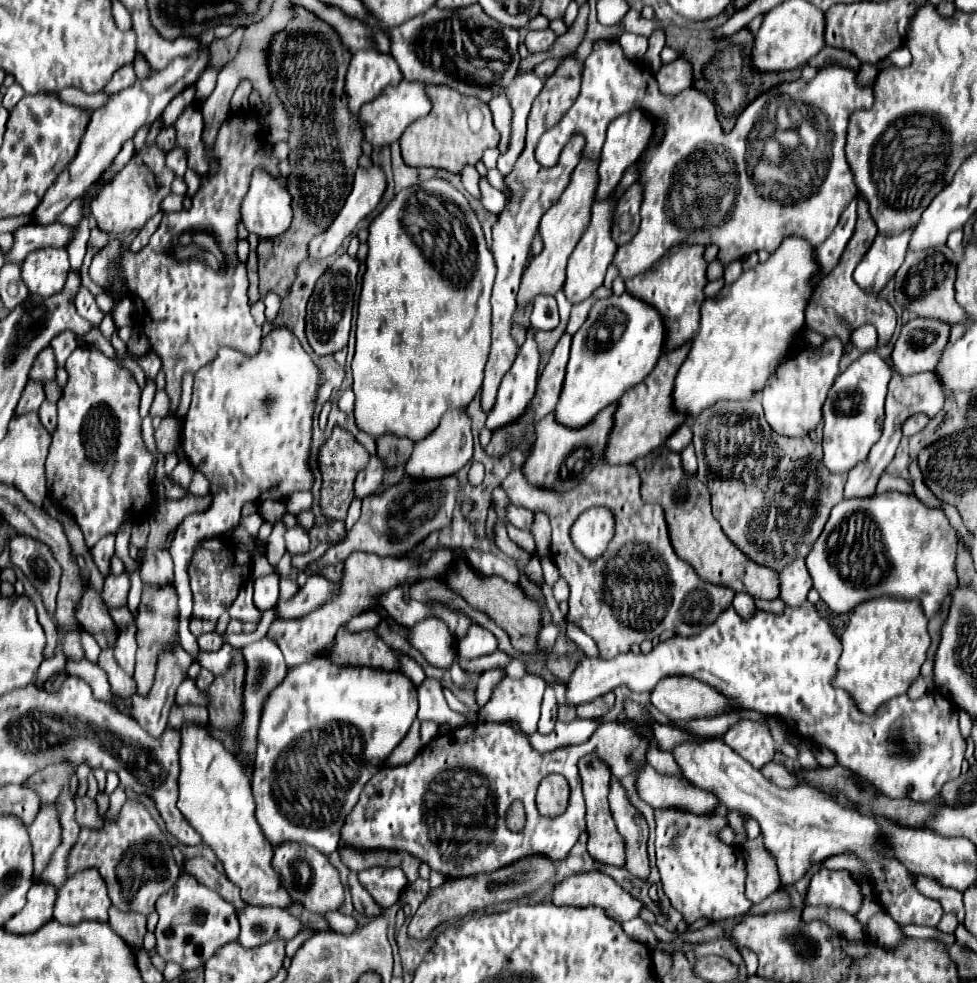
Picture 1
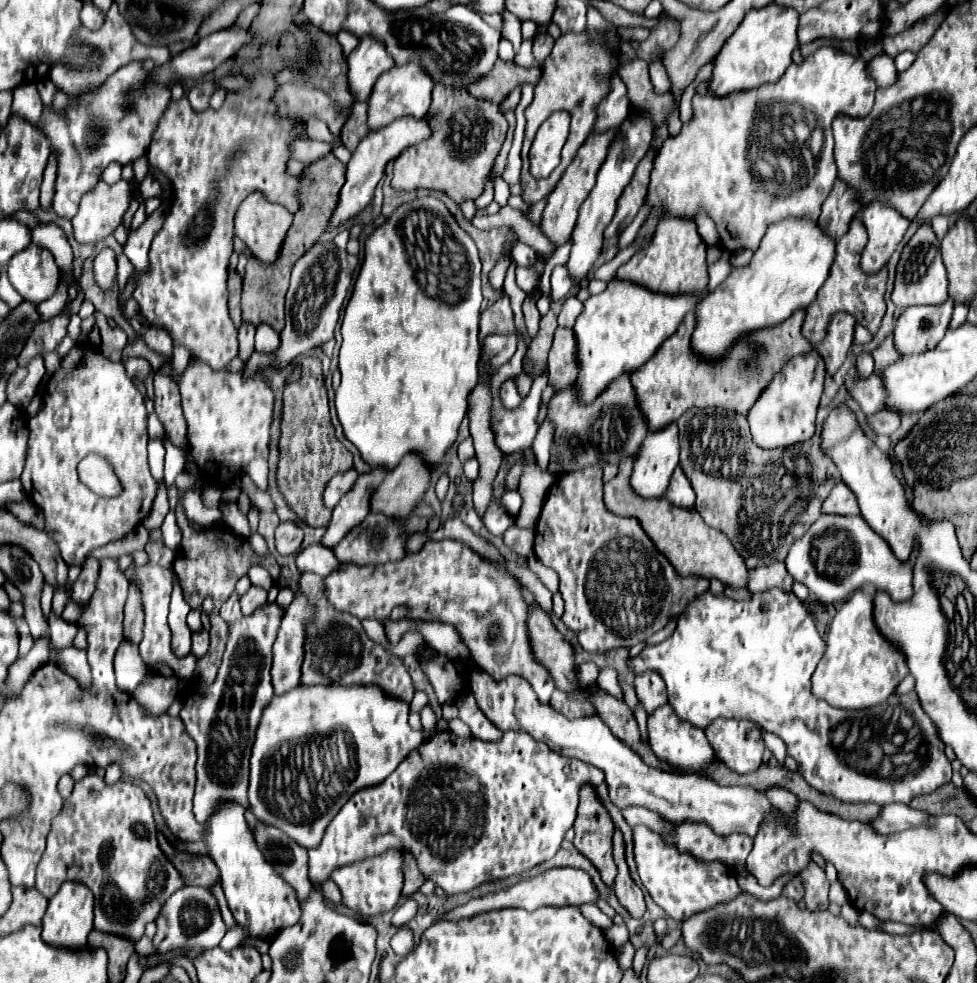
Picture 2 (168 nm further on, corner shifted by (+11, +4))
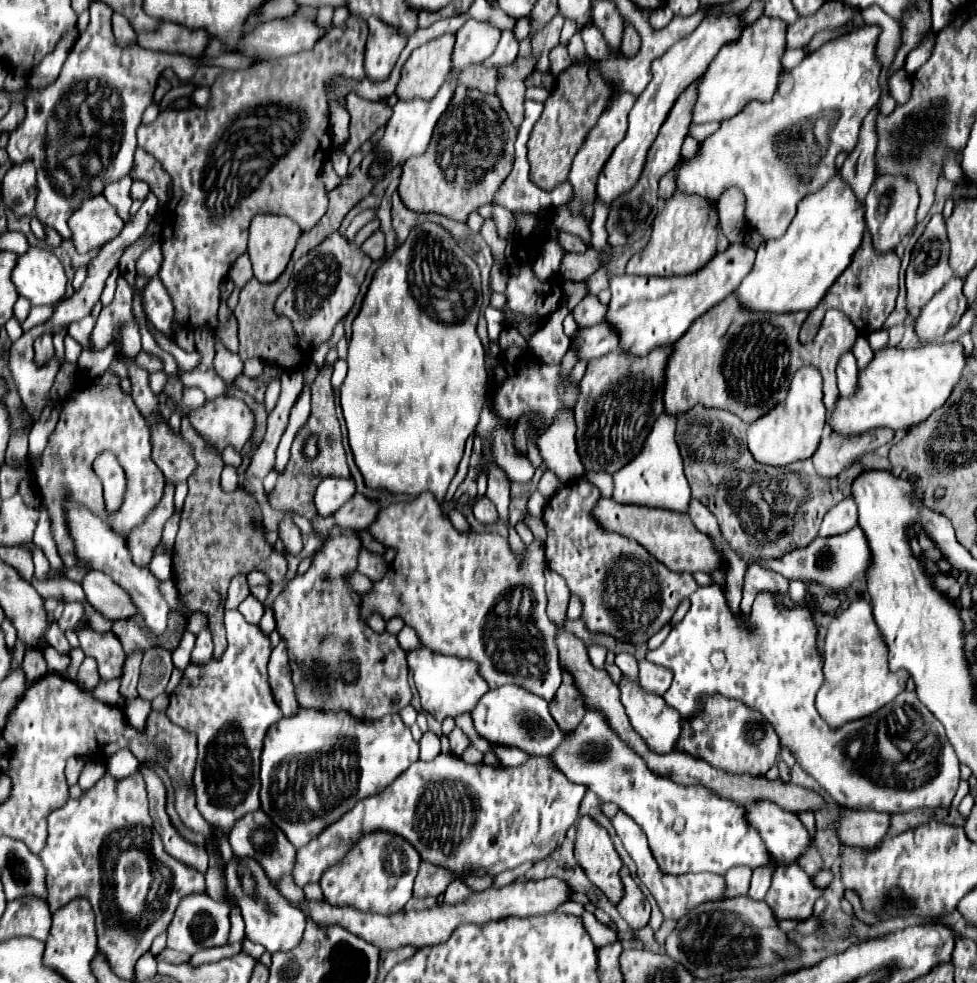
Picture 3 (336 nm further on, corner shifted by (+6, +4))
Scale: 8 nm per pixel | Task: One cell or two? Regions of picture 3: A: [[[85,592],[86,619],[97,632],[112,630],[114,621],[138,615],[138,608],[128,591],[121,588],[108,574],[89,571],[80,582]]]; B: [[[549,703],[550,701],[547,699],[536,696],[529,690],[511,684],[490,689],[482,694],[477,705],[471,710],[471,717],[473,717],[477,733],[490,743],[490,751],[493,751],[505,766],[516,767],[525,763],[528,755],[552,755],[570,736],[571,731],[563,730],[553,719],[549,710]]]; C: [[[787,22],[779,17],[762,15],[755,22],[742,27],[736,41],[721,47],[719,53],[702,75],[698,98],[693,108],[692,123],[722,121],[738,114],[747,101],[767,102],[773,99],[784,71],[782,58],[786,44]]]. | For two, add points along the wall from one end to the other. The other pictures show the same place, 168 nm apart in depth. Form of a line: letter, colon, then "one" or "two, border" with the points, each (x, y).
A: two, border (87, 602), (91, 603), (113, 621)
B: two, border (490, 743), (516, 745), (528, 754)
C: one

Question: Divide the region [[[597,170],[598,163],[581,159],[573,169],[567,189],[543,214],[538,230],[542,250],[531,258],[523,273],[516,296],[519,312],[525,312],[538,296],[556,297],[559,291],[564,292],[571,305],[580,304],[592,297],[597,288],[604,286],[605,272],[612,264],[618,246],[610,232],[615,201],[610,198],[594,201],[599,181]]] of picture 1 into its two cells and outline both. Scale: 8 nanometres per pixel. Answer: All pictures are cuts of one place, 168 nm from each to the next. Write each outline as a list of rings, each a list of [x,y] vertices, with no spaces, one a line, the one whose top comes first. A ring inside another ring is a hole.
[[[581,159],[579,165],[573,169],[567,189],[563,191],[559,200],[543,214],[538,230],[538,235],[542,240],[542,250],[541,253],[531,258],[529,266],[523,273],[516,296],[516,306],[519,312],[525,312],[525,308],[531,302],[535,303],[538,296],[556,297],[557,293],[562,291],[569,258],[590,221],[594,193],[599,181],[597,170],[598,163],[590,159]]]
[[[610,198],[594,201],[591,209],[589,224],[583,236],[579,239],[575,246],[566,267],[566,280],[564,282],[562,292],[564,292],[567,300],[574,304],[580,304],[592,297],[593,292],[600,286],[604,286],[605,272],[609,265],[612,264],[617,244],[613,241],[610,232],[612,225],[612,217],[615,201]]]

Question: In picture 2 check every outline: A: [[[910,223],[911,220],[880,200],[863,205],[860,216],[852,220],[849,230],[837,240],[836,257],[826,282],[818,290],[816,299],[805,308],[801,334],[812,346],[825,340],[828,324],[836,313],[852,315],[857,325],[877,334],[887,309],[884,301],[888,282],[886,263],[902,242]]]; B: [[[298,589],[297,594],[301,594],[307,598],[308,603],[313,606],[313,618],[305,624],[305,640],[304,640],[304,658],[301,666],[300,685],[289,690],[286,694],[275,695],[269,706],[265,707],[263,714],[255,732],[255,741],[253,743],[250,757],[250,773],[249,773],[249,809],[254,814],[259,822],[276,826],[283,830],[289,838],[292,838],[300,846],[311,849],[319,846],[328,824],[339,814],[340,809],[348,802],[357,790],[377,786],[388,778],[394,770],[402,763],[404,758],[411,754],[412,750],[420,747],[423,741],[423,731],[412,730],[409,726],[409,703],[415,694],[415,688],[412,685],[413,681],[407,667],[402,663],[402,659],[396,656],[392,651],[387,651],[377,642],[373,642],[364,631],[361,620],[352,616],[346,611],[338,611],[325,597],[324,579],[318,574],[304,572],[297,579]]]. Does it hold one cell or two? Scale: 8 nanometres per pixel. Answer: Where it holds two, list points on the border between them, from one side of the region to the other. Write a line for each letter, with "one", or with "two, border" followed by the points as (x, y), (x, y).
A: two, border (860, 216), (867, 239), (861, 249), (859, 266), (867, 273), (874, 273), (885, 265)
B: two, border (300, 685), (372, 684), (408, 703)

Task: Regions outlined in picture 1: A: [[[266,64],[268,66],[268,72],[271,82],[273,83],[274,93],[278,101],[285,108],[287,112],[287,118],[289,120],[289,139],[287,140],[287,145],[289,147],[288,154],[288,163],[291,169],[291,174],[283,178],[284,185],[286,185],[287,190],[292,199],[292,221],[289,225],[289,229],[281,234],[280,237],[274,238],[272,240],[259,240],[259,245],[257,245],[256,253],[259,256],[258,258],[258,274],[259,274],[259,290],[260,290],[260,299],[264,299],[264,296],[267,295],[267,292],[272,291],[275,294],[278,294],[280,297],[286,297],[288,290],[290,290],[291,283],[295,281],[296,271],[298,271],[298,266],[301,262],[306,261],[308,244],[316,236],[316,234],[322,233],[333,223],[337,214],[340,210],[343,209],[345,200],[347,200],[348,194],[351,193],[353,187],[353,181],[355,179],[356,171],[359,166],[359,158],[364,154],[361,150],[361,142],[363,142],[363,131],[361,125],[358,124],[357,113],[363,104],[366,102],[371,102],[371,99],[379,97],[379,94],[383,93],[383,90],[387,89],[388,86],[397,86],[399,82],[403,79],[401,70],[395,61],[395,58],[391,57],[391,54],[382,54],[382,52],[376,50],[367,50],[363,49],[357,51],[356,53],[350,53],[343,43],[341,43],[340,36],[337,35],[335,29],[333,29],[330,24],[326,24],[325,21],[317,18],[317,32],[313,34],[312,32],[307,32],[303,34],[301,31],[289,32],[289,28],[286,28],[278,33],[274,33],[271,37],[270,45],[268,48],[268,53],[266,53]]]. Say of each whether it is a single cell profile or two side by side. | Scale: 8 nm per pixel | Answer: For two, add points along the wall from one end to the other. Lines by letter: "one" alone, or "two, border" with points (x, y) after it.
A: two, border (352, 53), (346, 69), (343, 88), (347, 106), (355, 115)

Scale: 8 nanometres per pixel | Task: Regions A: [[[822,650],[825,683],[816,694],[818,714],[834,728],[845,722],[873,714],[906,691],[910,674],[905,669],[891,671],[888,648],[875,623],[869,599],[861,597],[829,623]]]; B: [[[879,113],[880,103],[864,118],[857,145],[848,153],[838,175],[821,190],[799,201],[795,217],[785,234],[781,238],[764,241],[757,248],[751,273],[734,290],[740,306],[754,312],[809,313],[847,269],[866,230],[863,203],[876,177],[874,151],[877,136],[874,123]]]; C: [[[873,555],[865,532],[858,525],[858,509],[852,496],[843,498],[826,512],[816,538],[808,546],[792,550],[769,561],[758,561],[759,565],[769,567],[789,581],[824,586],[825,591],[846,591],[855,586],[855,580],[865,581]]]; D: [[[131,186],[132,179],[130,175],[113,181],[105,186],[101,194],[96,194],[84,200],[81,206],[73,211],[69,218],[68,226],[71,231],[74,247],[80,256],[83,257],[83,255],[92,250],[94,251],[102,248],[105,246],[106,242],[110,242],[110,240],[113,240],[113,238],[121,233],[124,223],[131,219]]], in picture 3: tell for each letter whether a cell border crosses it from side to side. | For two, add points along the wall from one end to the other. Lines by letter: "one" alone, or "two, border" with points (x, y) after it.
A: one
B: two, border (839, 175), (856, 199), (862, 204)
C: two, border (857, 525), (842, 533), (825, 536), (818, 535)
D: two, border (102, 192), (102, 195), (114, 207), (123, 223)

